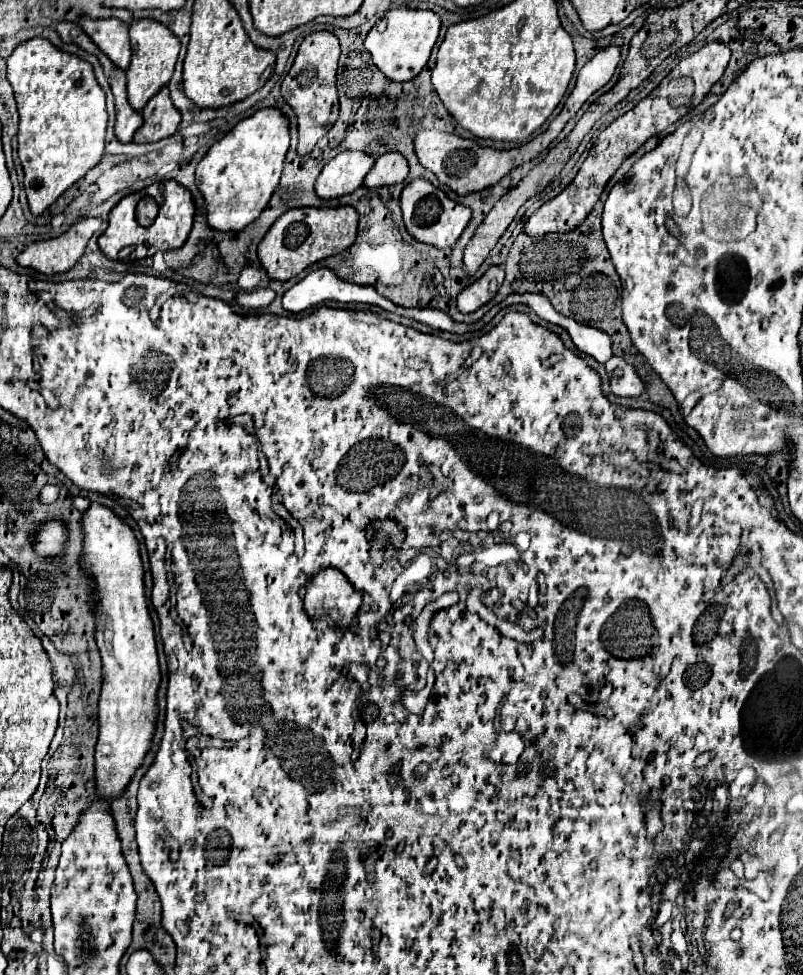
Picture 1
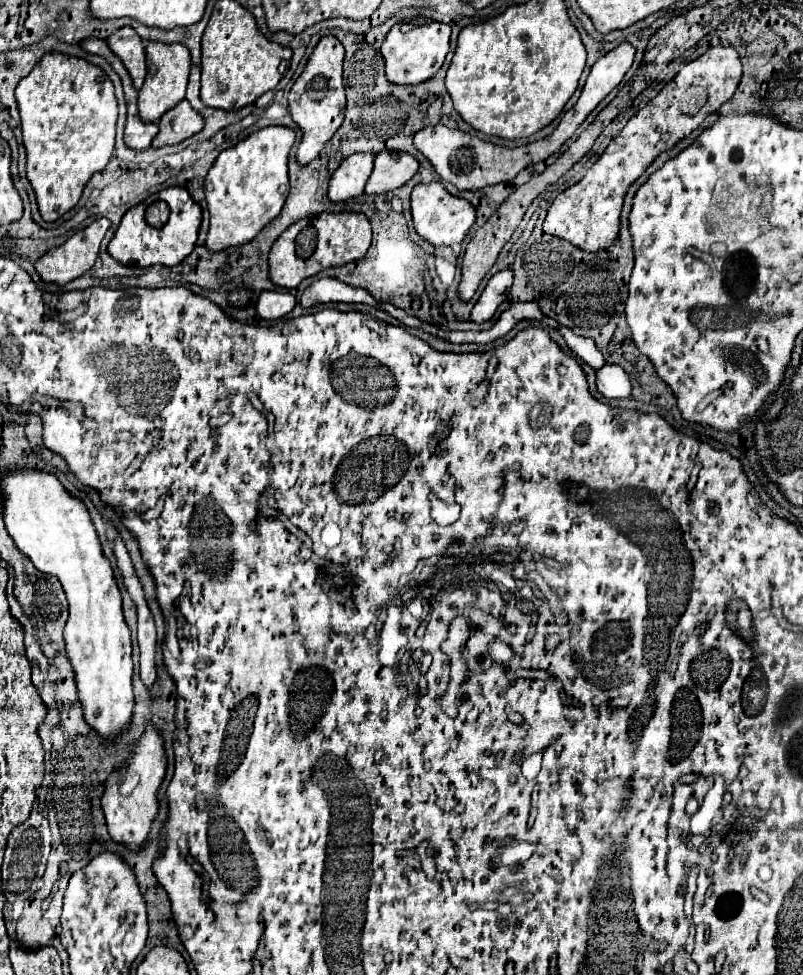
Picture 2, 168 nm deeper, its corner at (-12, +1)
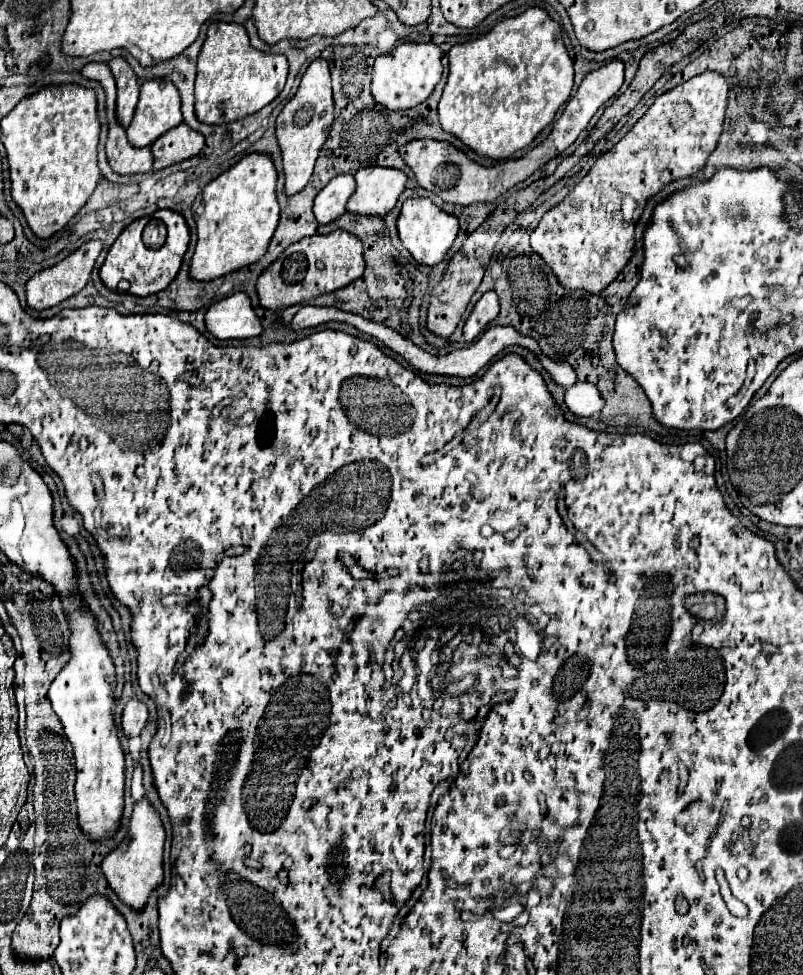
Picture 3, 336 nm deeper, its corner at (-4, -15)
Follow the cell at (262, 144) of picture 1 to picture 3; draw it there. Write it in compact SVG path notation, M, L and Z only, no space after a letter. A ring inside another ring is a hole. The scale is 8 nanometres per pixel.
M246 154L238 164L208 182L192 206L198 244L190 262L194 280L214 280L258 262L276 230L280 206L276 200L276 168L270 154Z

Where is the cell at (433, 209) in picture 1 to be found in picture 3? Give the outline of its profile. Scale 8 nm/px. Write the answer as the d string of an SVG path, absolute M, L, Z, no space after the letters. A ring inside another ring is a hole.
M408 198L402 204L400 216L398 216L398 236L404 244L404 248L420 264L426 264L426 266L440 264L444 260L448 248L456 240L458 230L460 230L458 218L440 210L430 198Z

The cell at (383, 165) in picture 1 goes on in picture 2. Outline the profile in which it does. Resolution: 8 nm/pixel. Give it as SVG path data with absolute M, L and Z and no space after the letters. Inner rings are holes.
M378 152L374 158L374 170L366 182L366 194L386 194L404 186L418 172L418 160L406 152Z

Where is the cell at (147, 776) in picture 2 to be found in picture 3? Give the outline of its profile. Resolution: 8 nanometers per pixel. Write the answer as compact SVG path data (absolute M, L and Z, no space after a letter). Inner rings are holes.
M146 798L134 802L128 830L130 830L128 832L130 842L126 844L124 850L108 852L108 856L102 860L102 872L122 902L130 904L136 910L142 910L150 892L162 882L162 848L164 848L166 832L158 812L152 808L152 804Z

